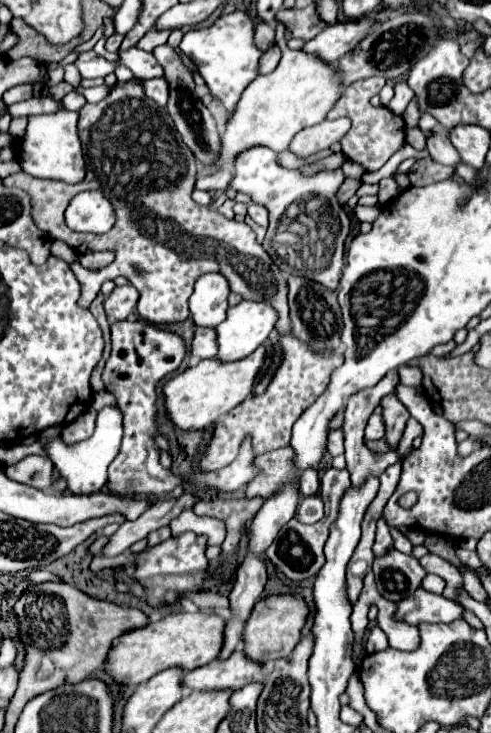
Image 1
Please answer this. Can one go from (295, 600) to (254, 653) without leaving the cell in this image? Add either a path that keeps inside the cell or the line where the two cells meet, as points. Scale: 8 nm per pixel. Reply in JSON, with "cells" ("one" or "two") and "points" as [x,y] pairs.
{"cells":"one","points":[[281,629]]}

